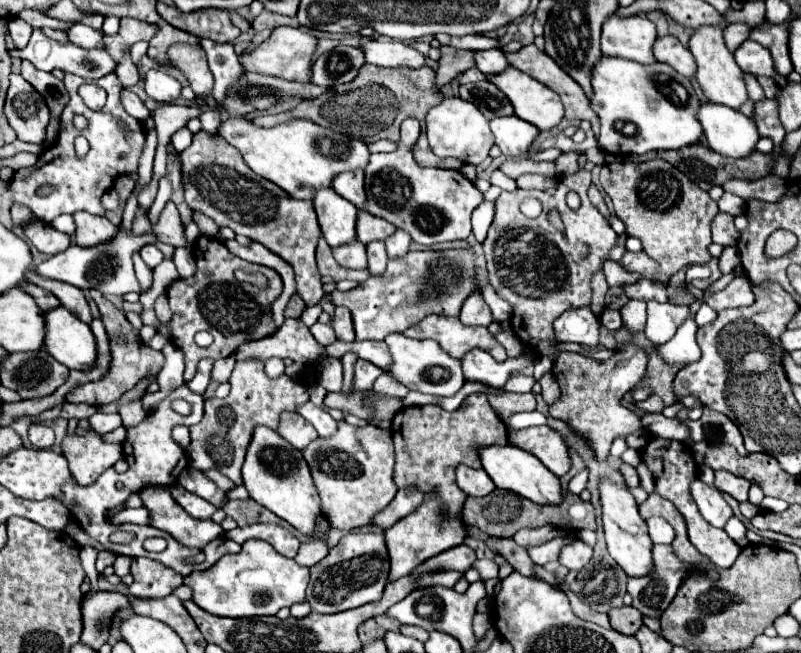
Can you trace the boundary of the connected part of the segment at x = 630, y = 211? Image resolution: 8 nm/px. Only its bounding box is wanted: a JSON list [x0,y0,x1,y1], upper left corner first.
[600,159,718,283]

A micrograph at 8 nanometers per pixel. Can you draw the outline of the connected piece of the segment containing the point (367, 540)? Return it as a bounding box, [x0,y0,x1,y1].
[306,533,386,613]

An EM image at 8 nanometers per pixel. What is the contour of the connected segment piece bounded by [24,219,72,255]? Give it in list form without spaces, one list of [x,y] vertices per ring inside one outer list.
[[[40,219],[32,221],[30,225],[26,225],[24,227],[24,233],[34,243],[34,247],[38,251],[46,253],[46,255],[58,255],[60,251],[64,251],[72,243],[70,235],[58,233],[52,225],[42,223]]]

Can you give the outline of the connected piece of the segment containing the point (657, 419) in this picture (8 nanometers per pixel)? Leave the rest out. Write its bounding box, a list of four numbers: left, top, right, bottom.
[642,413,690,441]

